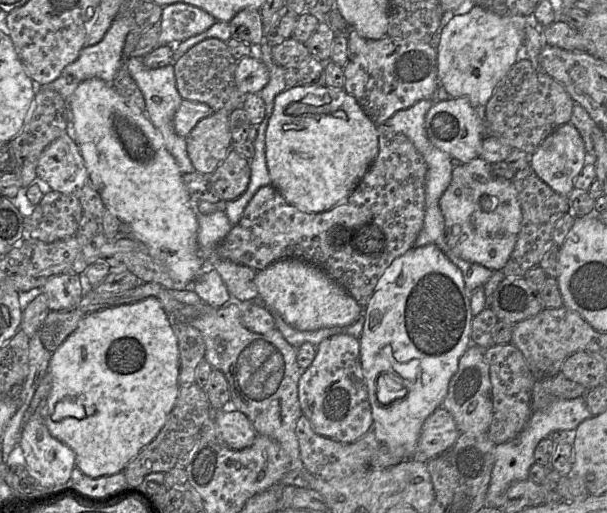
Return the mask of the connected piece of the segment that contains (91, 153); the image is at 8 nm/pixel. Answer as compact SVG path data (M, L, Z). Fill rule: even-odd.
M99 78L87 79L78 85L73 95L69 99L69 113L70 132L72 133L72 138L77 143L85 162L89 181L100 194L106 210L117 217L122 224L126 224L131 227L133 237L147 246L149 254L157 263L164 265L168 269L174 281L186 283L189 288L200 276L206 273L205 260L202 258L202 251L200 250L197 242L199 226L197 217L192 208L192 201L183 183L184 174L182 174L175 159L167 150L159 131L154 127L146 114L137 109L132 109L125 102L123 97L116 92L112 84L107 83Z

